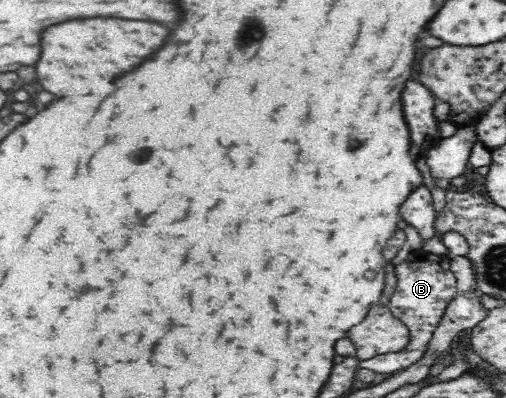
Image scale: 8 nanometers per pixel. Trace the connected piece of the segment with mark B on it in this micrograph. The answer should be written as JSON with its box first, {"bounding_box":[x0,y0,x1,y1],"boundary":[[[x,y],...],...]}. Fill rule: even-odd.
{"bounding_box":[359,249,457,374],"boundary":[[[424,249],[414,250],[398,264],[391,264],[394,276],[396,276],[396,289],[391,295],[389,308],[391,312],[406,326],[412,330],[411,340],[406,349],[396,353],[383,353],[359,361],[359,367],[371,369],[375,373],[396,374],[405,370],[412,363],[416,363],[424,351],[426,345],[433,336],[436,326],[440,323],[445,309],[457,293],[457,279],[453,271],[450,271],[450,254],[434,255]]]}

